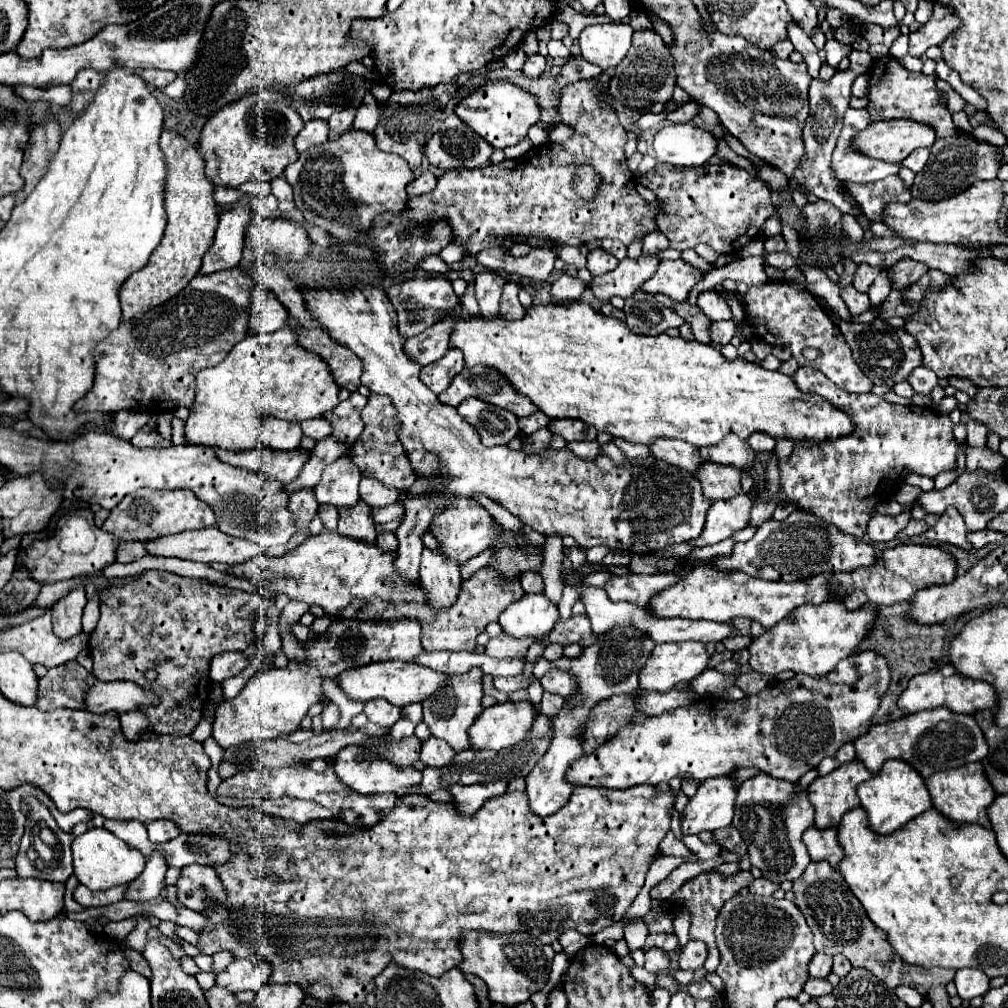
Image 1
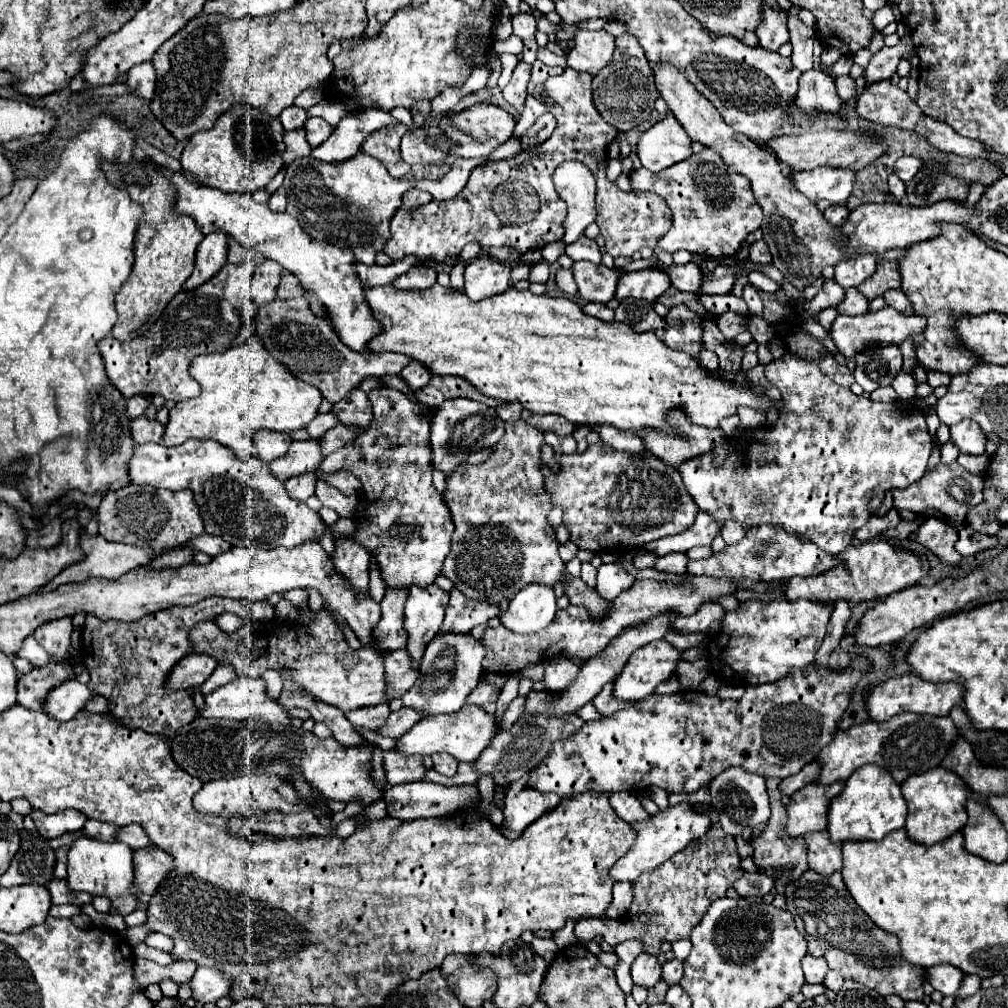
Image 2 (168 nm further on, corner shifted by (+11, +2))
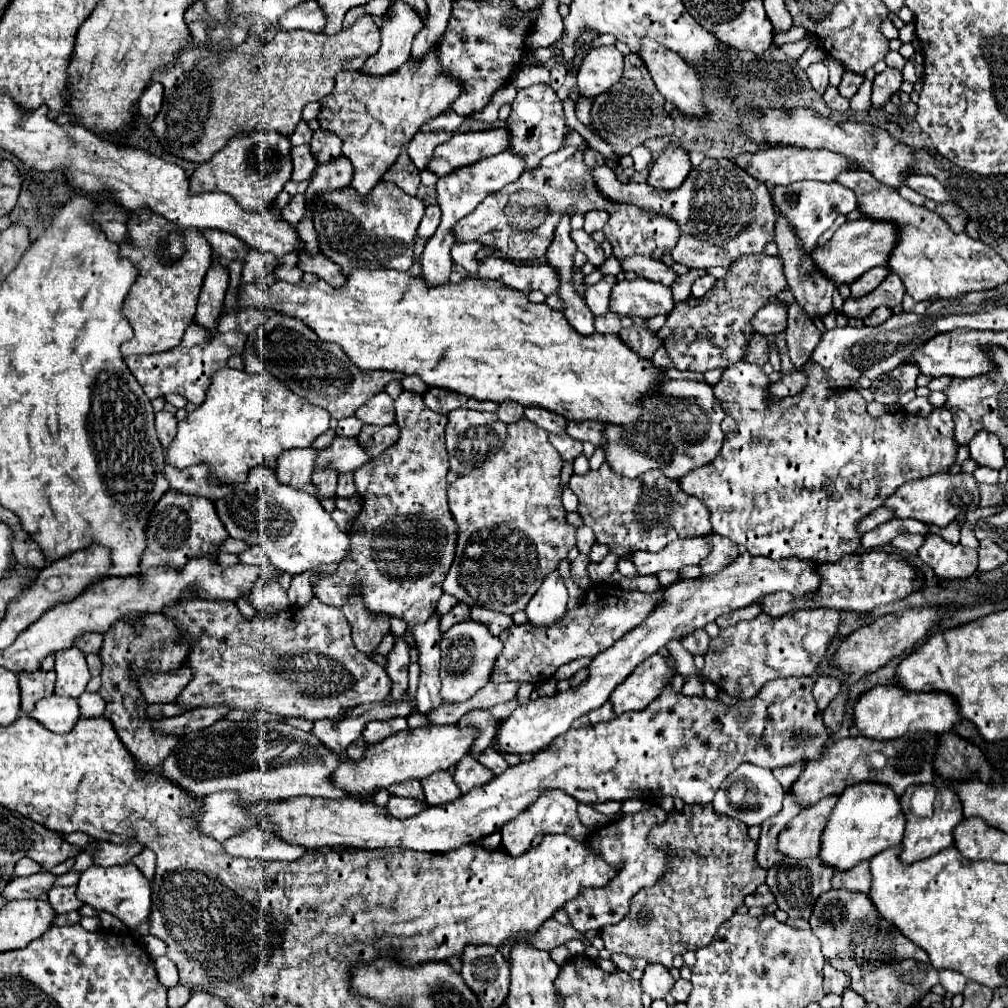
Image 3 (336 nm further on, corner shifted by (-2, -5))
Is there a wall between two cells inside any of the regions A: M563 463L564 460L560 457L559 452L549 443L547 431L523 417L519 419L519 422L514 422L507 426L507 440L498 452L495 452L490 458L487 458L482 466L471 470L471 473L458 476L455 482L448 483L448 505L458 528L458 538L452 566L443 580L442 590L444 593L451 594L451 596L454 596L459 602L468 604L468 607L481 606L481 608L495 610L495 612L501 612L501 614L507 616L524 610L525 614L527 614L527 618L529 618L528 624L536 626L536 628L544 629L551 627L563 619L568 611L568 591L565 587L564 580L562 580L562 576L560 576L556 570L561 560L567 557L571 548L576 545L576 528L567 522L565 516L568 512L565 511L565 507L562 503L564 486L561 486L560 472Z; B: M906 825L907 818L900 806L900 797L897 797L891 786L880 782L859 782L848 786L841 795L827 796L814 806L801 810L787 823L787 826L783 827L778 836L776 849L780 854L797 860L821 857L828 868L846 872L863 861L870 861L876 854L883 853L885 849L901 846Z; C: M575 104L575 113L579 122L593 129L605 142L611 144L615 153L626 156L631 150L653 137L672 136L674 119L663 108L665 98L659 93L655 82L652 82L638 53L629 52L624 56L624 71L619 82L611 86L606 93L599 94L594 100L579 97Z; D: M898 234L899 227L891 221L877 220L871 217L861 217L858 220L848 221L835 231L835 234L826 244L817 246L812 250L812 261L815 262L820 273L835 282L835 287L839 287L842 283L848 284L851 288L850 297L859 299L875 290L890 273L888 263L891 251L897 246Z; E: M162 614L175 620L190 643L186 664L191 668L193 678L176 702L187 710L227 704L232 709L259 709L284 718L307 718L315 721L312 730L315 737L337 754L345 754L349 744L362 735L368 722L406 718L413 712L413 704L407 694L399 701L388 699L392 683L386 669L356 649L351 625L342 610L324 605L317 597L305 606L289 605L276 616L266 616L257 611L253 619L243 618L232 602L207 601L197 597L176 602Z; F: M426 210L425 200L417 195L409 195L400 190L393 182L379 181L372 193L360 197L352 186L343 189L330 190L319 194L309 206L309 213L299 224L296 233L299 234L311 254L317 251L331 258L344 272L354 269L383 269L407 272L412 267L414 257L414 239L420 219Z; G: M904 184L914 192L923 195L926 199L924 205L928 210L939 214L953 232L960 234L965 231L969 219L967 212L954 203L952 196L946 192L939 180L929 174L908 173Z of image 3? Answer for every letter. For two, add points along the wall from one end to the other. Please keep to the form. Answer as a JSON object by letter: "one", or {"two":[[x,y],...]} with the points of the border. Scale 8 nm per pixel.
{"A":{"two":[[555,571],[552,570],[542,580],[542,583],[526,603],[524,610]]},"B":{"two":[[840,795],[832,807],[822,830],[818,856]]},"C":{"two":[[593,100],[590,110],[591,126],[593,128]]},"D":{"two":[[887,267],[883,265],[871,267],[849,284]]},"E":{"two":[[387,699],[359,703],[339,719],[323,717],[315,721]]},"F":{"two":[[309,212],[313,229],[317,236],[319,250]]},"G":{"two":[[926,199],[929,198],[937,202],[953,202]]}}

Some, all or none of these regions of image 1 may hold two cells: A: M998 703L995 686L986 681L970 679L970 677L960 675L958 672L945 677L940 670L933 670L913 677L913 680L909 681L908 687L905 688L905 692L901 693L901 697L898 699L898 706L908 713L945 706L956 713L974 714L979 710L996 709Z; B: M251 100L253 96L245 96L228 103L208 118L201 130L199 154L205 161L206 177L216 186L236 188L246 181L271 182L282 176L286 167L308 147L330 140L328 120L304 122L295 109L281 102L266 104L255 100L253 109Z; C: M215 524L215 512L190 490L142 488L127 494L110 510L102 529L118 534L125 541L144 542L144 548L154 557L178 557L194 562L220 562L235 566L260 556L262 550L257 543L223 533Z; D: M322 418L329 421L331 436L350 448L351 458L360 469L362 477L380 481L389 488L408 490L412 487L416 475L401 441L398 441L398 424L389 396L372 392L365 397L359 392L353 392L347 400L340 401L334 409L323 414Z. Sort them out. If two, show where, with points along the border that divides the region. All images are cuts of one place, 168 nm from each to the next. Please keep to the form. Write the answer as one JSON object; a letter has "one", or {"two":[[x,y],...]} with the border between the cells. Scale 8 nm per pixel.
{"A":"one","B":{"two":[[305,122],[293,140],[293,146],[300,153]]},"C":{"two":[[214,525],[183,530],[173,534],[164,534],[144,542]]},"D":{"two":[[368,397],[360,412],[363,424],[362,430],[349,447]]}}

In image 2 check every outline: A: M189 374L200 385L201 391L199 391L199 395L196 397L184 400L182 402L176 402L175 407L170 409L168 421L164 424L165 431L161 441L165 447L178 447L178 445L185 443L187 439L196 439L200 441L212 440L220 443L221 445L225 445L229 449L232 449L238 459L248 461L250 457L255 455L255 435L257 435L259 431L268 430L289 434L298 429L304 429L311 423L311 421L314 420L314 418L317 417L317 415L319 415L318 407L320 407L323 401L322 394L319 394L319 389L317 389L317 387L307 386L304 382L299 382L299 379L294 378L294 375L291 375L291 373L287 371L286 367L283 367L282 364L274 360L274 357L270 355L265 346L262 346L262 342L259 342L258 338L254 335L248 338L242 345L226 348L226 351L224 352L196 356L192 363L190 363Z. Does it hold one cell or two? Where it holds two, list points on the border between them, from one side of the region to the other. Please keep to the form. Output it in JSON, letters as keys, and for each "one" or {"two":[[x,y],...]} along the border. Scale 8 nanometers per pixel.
{"A":"one"}

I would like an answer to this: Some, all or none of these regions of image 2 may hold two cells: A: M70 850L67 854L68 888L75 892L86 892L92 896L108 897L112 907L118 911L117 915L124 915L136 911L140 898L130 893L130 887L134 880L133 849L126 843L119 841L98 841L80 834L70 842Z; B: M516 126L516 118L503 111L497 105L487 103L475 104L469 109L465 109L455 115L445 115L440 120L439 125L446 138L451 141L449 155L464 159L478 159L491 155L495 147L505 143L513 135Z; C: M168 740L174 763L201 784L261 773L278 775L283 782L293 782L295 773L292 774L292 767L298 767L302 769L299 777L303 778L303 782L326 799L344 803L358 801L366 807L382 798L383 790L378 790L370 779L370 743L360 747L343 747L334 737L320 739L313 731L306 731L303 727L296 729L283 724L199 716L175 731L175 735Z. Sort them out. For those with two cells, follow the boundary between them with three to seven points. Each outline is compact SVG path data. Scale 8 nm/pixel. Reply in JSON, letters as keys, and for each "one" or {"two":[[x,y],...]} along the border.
{"A":"one","B":"one","C":"one"}

